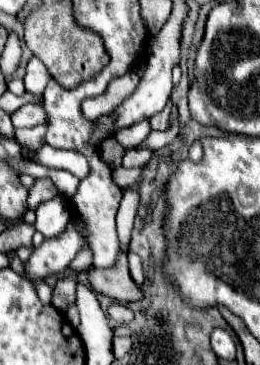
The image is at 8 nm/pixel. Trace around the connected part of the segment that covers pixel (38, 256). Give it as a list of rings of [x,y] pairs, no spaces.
[[[70,222],[66,234],[56,240],[44,240],[42,246],[34,248],[30,260],[26,262],[26,274],[30,278],[46,278],[56,272],[64,272],[78,250],[82,248],[82,238]]]

